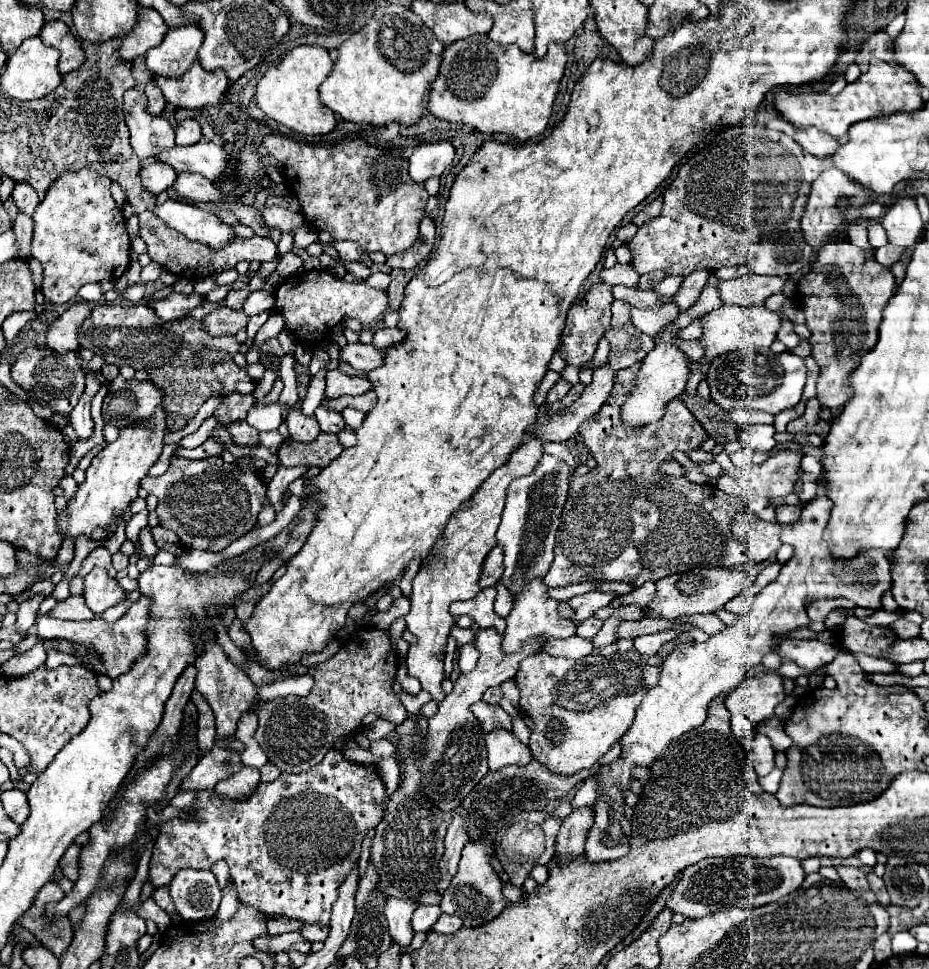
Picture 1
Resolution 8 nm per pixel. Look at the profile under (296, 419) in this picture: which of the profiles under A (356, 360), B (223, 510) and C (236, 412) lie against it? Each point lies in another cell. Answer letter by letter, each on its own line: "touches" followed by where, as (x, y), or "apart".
A: apart
B: apart
C: apart

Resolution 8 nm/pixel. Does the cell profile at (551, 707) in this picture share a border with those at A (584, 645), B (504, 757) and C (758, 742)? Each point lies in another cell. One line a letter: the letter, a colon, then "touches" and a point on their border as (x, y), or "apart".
A: touches (565, 657)
B: touches (530, 750)
C: apart

